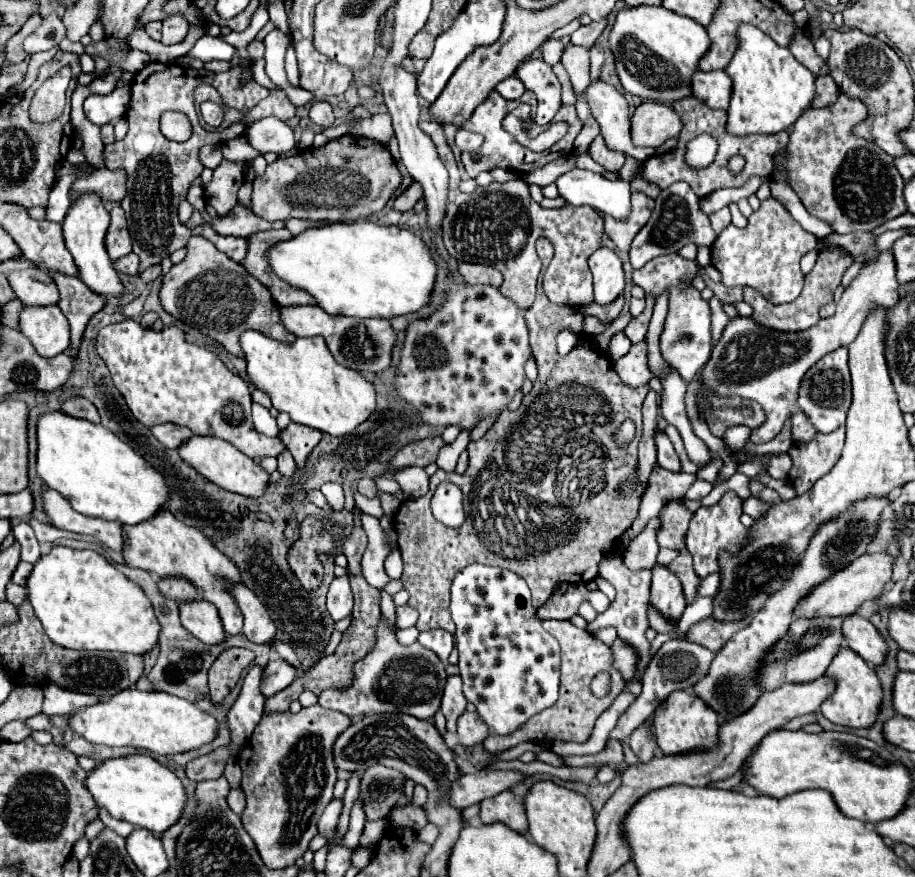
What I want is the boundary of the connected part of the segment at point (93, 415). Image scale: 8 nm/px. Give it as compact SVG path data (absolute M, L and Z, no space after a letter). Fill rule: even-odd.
M82 396L68 398L62 404L62 412L70 414L70 416L76 416L76 418L84 418L84 420L100 424L100 414L96 412L96 406L90 400L82 400Z

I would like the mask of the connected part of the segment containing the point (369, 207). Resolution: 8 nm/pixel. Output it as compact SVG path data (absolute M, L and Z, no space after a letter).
M342 136L322 148L302 150L268 164L264 176L254 180L250 210L270 222L288 218L312 222L356 220L382 212L400 182L400 170L386 146L360 136Z

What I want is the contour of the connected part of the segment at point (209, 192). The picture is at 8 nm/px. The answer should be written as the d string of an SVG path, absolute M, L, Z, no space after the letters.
M222 160L220 168L214 170L212 180L204 186L206 202L216 210L216 214L228 214L236 204L236 192L244 182L244 162Z

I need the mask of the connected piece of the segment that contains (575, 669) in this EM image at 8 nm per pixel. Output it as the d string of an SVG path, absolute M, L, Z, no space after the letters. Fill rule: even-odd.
M542 620L542 626L546 632L550 632L552 636L556 636L556 640L560 642L562 648L562 676L560 676L560 698L552 708L546 708L544 712L538 712L536 716L532 716L530 720L526 720L520 728L516 728L516 732L512 736L496 736L490 734L484 740L484 748L492 754L504 752L520 742L552 742L552 740L564 740L564 742L586 742L592 734L594 722L596 718L610 708L610 704L614 702L614 698L622 692L624 688L624 680L620 676L620 672L616 672L614 668L610 668L612 664L612 652L606 644L602 644L600 640L596 640L590 632L576 628L572 622L564 622L564 620ZM600 670L608 670L610 672L610 692L604 698L596 698L590 690L590 682L592 678L600 672Z

